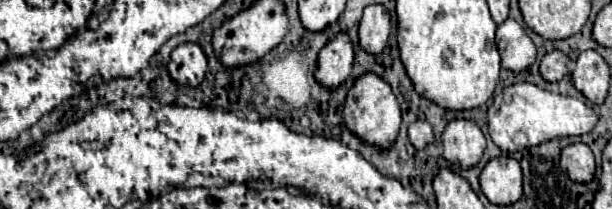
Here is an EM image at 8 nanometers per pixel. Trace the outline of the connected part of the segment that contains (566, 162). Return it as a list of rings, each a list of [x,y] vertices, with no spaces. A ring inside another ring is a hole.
[[[571,144],[561,152],[561,170],[573,182],[591,182],[595,176],[595,158],[587,144]]]

